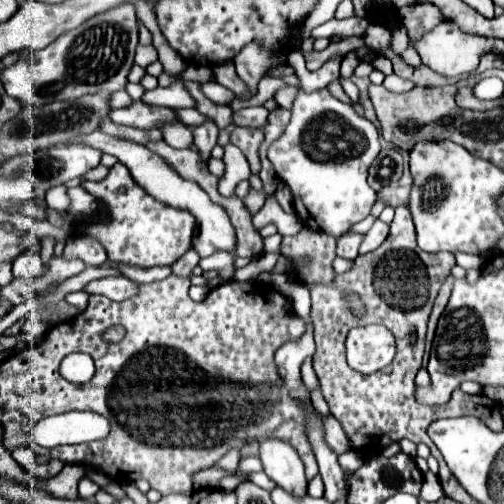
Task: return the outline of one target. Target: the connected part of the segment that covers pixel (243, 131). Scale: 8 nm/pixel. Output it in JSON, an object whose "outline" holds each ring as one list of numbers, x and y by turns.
{"outline":[[236,128,232,134,230,134,230,142,234,146,238,146,244,156,248,158,250,162,250,170,252,174,258,174,260,172,260,158,258,158,258,148,264,140,264,132,258,130,258,128]]}

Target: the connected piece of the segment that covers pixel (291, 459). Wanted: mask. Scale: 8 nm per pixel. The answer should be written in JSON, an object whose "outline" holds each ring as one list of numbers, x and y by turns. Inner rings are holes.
{"outline":[[266,440,260,444,260,460,264,464,264,472,288,494,296,498,306,496,306,474,304,464,294,448,290,448,282,440]]}

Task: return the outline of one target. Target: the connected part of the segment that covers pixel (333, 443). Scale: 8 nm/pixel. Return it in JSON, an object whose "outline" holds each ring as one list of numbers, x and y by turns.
{"outline":[[317,413,322,420,322,426,325,429,325,441,334,452,338,452,338,454,342,454,342,452,346,452,348,450,348,436,346,436,346,432,342,430,342,426,340,426,340,422,332,416,332,414,326,414,326,416,322,416,322,414]]}

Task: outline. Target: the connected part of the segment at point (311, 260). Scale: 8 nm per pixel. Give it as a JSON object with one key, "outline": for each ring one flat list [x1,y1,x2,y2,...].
{"outline":[[304,228,298,236,282,240,282,252,286,258,304,262,298,272,298,280,308,288,316,284,332,284,336,272,332,262,336,258,336,238,320,236]]}

